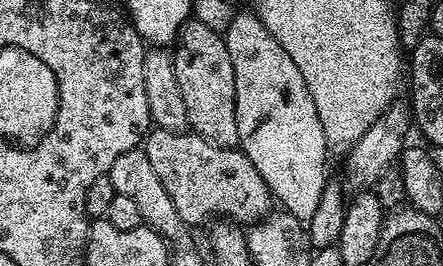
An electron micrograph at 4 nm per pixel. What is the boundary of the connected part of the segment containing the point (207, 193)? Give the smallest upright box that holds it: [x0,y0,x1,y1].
[141,127,273,226]

